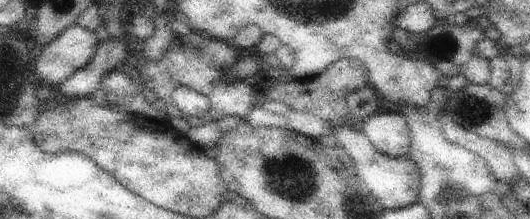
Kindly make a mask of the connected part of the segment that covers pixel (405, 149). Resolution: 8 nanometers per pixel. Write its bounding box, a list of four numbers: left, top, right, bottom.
[363,114,412,158]

